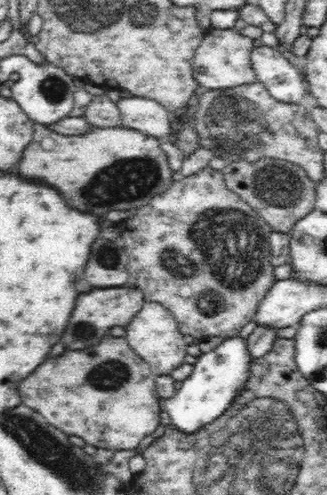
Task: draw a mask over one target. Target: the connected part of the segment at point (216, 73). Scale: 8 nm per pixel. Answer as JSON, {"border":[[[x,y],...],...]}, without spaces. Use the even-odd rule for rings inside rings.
{"border":[[[211,29],[204,34],[201,45],[194,53],[192,61],[192,76],[197,85],[211,90],[225,90],[245,84],[257,82],[253,71],[251,53],[253,40],[237,34],[233,29]]]}

